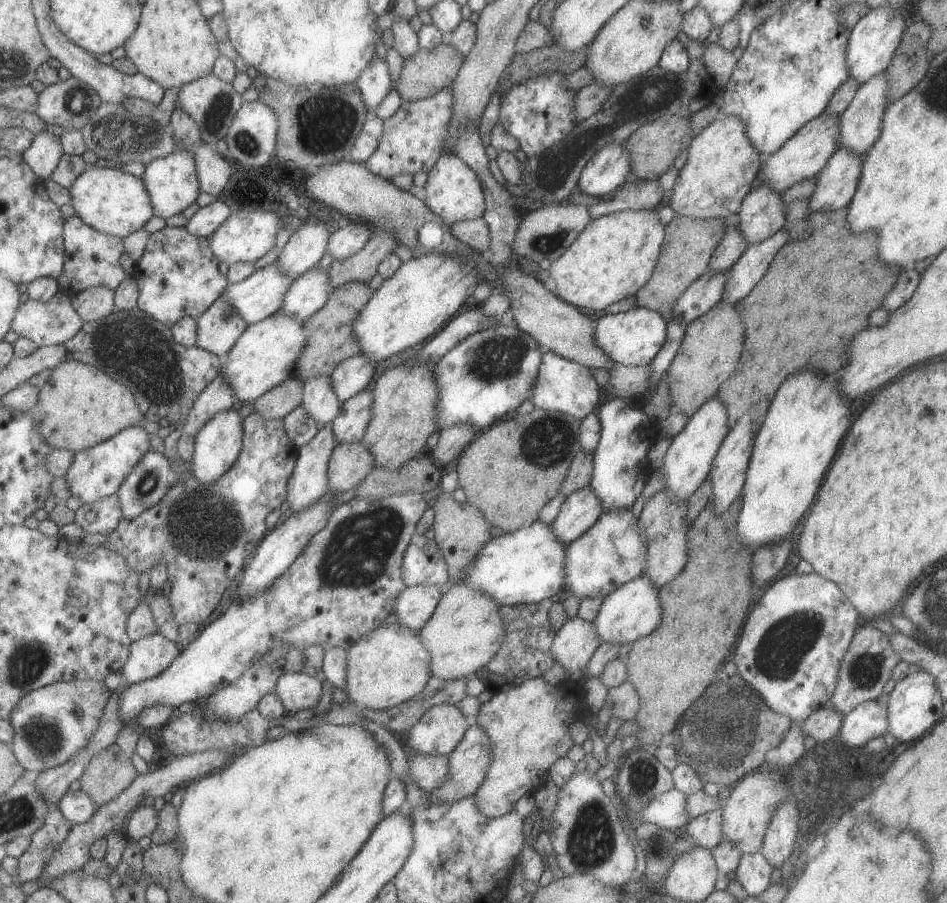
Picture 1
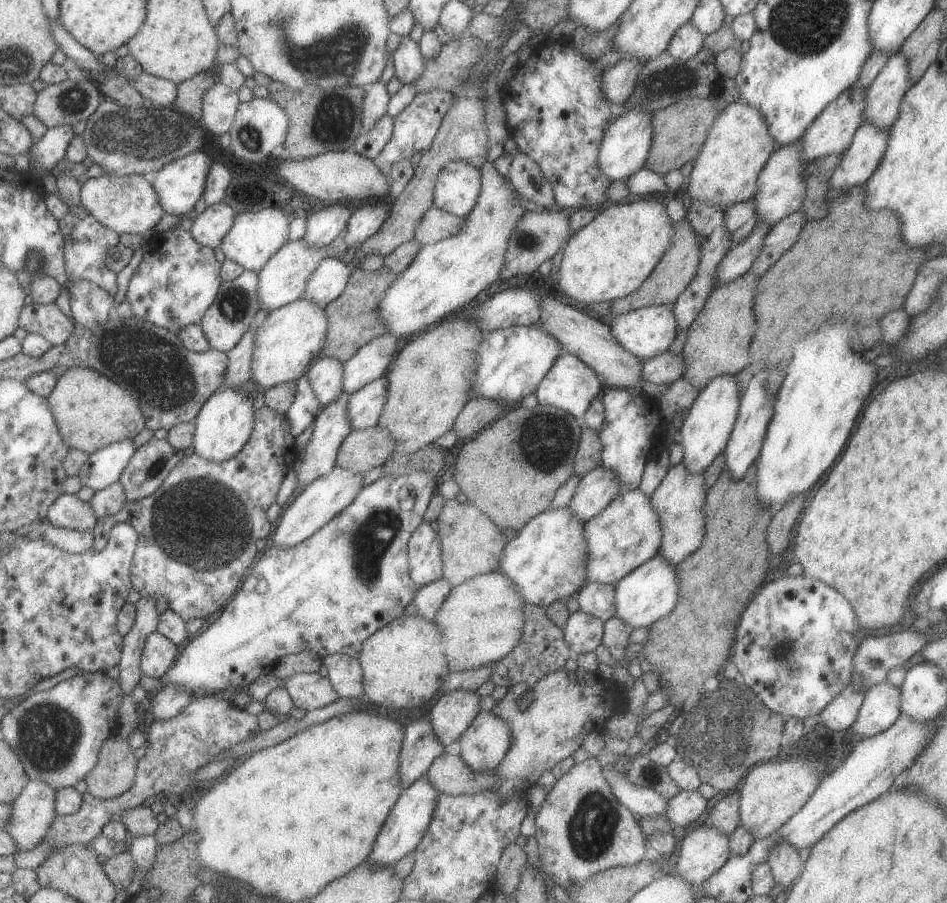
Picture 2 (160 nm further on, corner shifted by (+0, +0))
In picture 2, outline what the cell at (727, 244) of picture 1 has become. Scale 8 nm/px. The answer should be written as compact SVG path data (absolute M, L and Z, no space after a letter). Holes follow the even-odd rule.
M753 199L729 205L724 210L724 225L732 236L732 246L751 232L757 219Z

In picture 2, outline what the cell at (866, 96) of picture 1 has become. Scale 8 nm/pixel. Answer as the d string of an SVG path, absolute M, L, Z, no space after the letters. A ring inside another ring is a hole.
M897 50L866 88L863 123L869 121L879 129L889 130L898 117L904 94L912 84L907 59Z

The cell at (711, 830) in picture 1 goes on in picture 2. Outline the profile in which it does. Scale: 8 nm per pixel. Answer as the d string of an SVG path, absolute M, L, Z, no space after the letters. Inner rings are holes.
M734 791L710 803L704 818L703 825L713 825L720 833L730 835L738 826L739 792Z

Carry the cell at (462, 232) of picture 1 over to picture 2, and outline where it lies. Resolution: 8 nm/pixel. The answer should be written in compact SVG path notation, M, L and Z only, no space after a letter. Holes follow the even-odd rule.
M433 205L423 215L417 227L415 238L423 244L433 244L438 240L457 234L462 229L464 220Z

